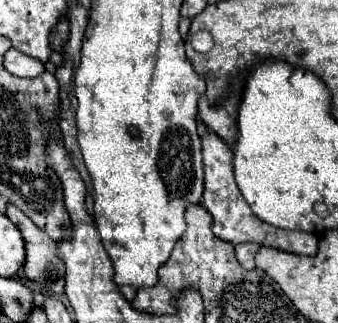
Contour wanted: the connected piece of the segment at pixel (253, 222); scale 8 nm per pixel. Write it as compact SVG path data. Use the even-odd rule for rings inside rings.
M207 132L203 136L203 164L205 164L205 194L203 194L203 206L209 210L213 216L213 232L231 244L243 244L243 242L255 242L259 246L269 246L277 248L283 252L291 252L297 256L315 256L319 246L317 246L317 236L309 232L287 232L279 230L275 226L267 226L263 220L255 218L251 208L247 206L243 194L237 188L235 176L233 176L233 150L213 132Z

